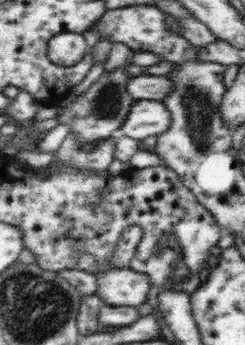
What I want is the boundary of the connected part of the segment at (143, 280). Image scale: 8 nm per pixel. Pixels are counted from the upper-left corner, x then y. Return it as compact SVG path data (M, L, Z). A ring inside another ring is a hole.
M129 268L110 269L98 273L96 286L99 298L106 305L125 305L138 307L147 301L148 292L152 288L150 278Z

